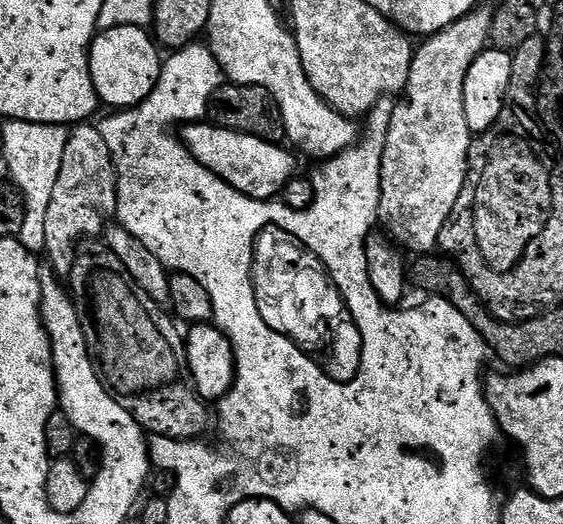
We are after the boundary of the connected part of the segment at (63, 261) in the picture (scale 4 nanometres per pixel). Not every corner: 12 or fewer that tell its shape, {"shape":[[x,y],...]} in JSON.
{"shape":[[98,127],[68,132],[45,215],[45,257],[70,278],[77,247],[116,216]]}

